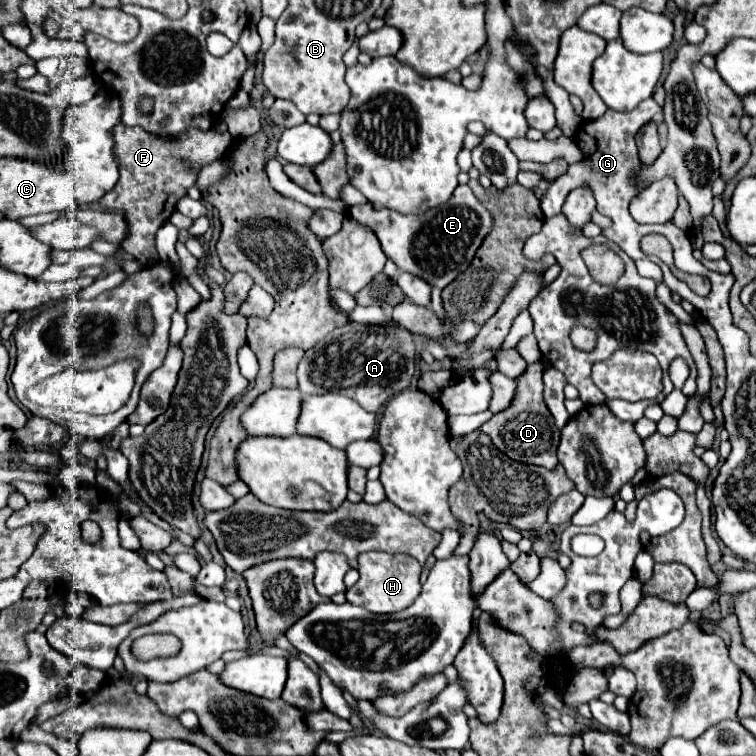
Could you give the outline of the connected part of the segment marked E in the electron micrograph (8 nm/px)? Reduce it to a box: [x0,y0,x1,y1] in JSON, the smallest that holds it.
[348,186,492,290]

